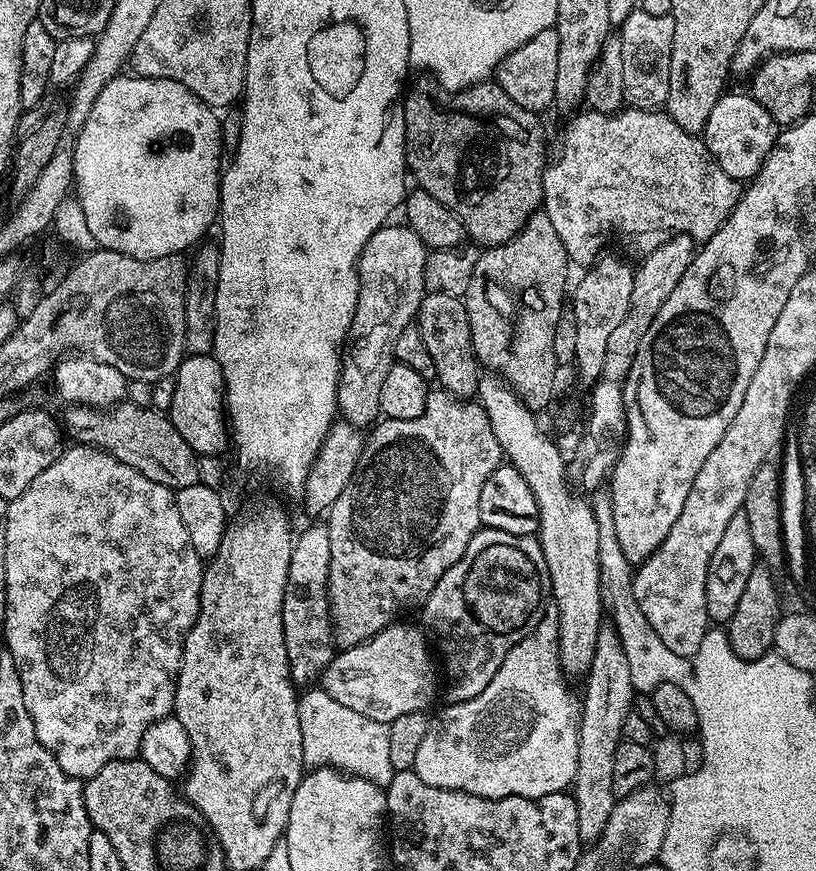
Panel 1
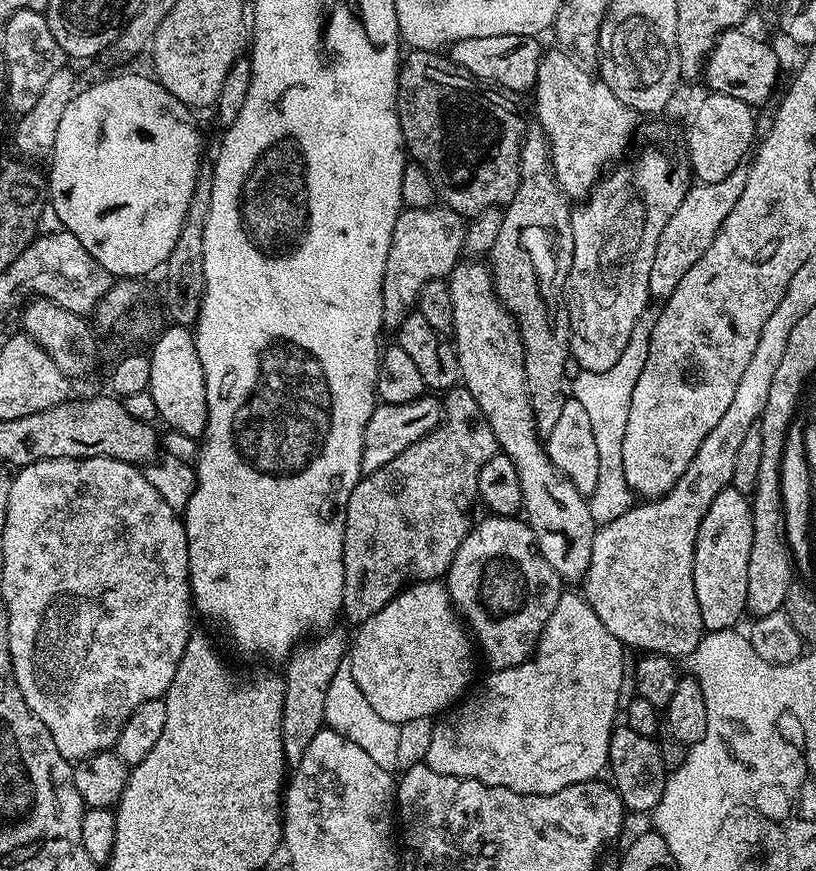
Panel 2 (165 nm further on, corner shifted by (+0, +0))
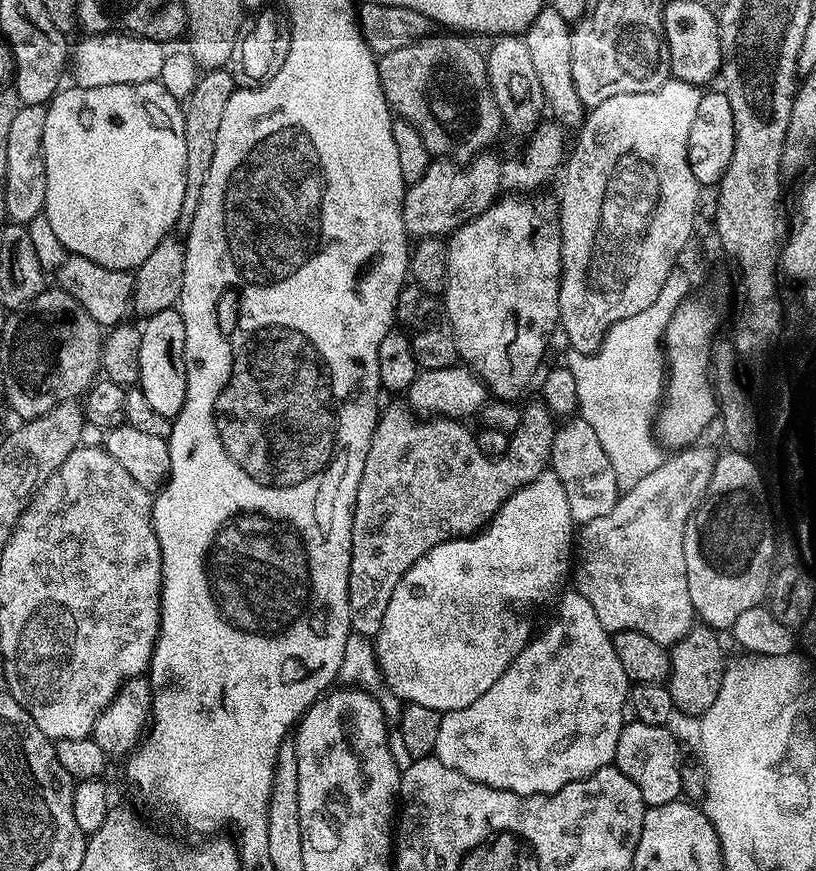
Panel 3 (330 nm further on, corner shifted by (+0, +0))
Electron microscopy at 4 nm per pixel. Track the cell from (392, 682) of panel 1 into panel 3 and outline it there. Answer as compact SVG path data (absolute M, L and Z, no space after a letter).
M549 470L543 472L537 480L522 486L510 498L506 498L503 506L493 514L492 519L480 531L473 532L471 536L462 536L458 540L447 540L434 546L429 552L422 554L422 558L418 558L418 562L414 562L414 566L410 566L410 570L406 570L406 574L400 579L398 586L394 586L394 594L390 594L386 614L382 614L382 626L374 637L376 662L380 667L380 673L384 675L386 686L405 705L430 706L430 710L441 714L462 710L462 706L470 706L470 702L474 702L479 696L486 694L486 690L490 690L490 686L494 686L494 682L498 682L498 678L502 678L502 674L506 674L506 670L512 665L514 658L518 658L518 654L533 639L532 611L535 610L536 604L546 603L552 595L555 597L561 591L560 583L563 582L567 572L569 575L573 560L574 523L570 514L570 505L563 494L562 482L553 471Z

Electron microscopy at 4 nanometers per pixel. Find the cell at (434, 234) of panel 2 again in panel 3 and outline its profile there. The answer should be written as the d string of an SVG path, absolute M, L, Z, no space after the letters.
M492 150L481 152L480 155L467 161L463 166L447 158L433 159L428 165L426 174L422 174L422 178L418 178L418 182L407 185L404 194L402 222L409 237L447 237L455 232L460 225L466 223L467 220L474 219L478 214L482 214L488 207L496 203L502 192L500 186L500 165L502 160L501 157L496 157L494 153L495 151Z

